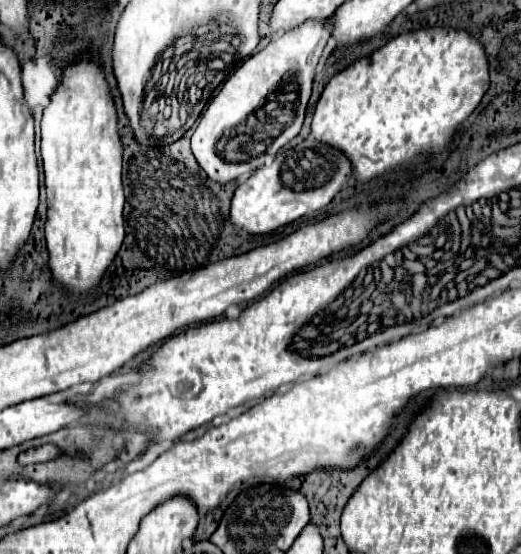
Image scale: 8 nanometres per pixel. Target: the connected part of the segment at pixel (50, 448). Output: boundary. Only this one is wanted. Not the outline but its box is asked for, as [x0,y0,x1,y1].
[17,444,63,466]

